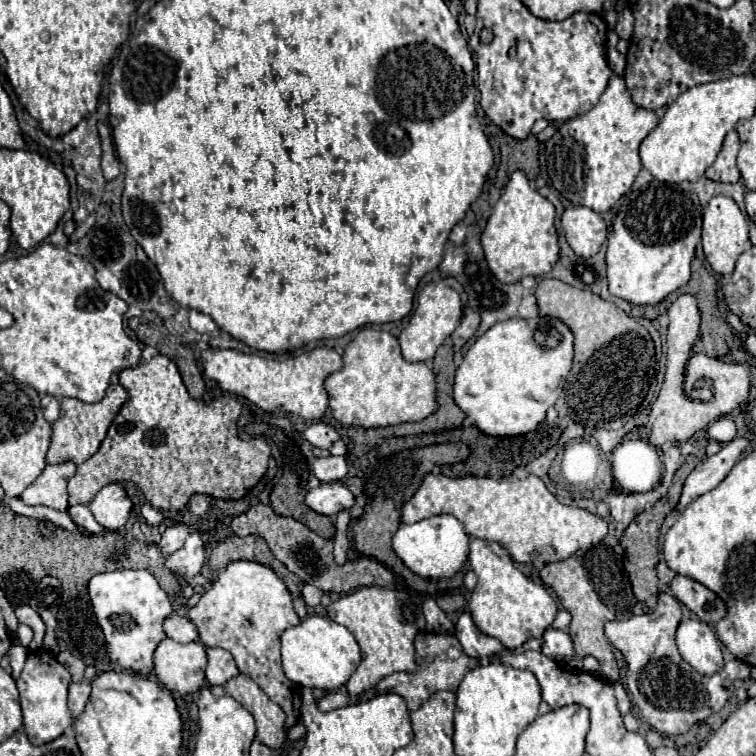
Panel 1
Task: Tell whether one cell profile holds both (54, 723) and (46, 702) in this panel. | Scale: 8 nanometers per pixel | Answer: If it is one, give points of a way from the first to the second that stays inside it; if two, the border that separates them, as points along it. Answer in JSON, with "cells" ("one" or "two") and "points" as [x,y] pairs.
{"cells":"one","points":[[53,713]]}

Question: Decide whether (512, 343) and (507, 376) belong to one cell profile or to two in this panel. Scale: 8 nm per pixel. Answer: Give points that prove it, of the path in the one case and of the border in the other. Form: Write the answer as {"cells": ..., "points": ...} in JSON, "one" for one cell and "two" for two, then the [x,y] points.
{"cells":"one","points":[[510,360]]}

